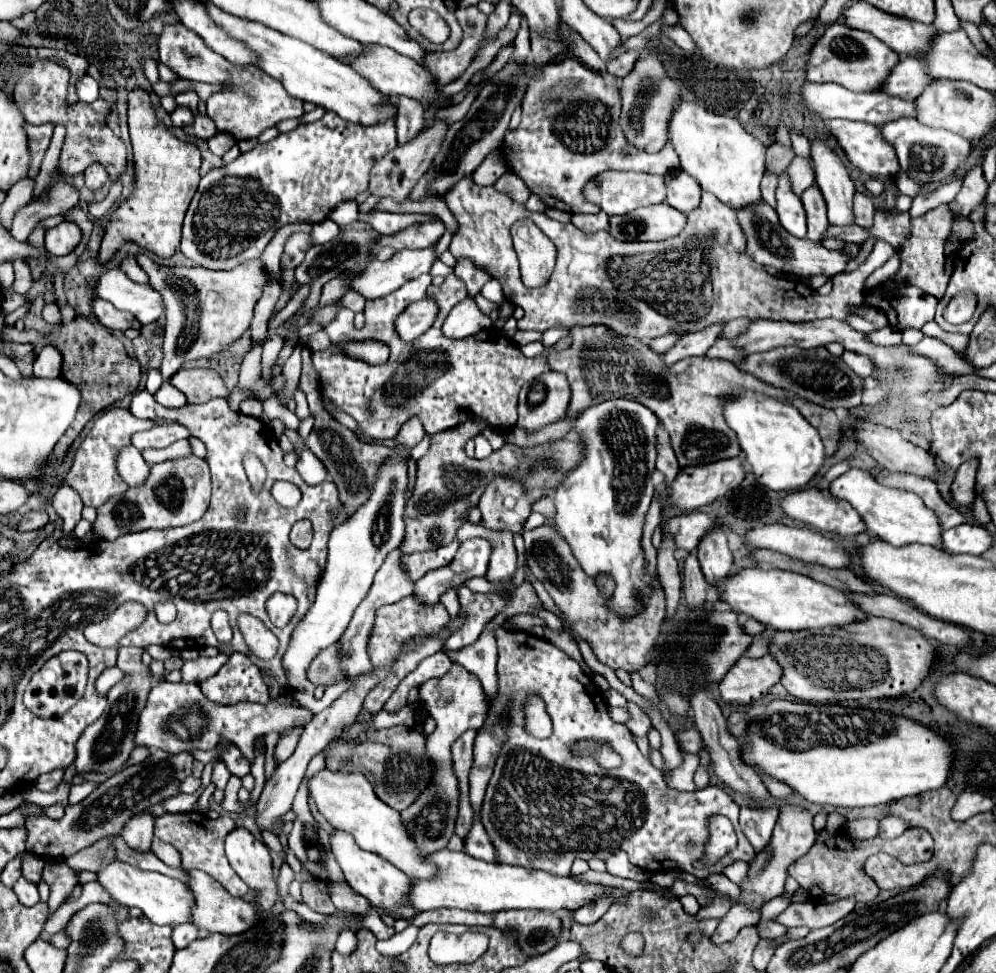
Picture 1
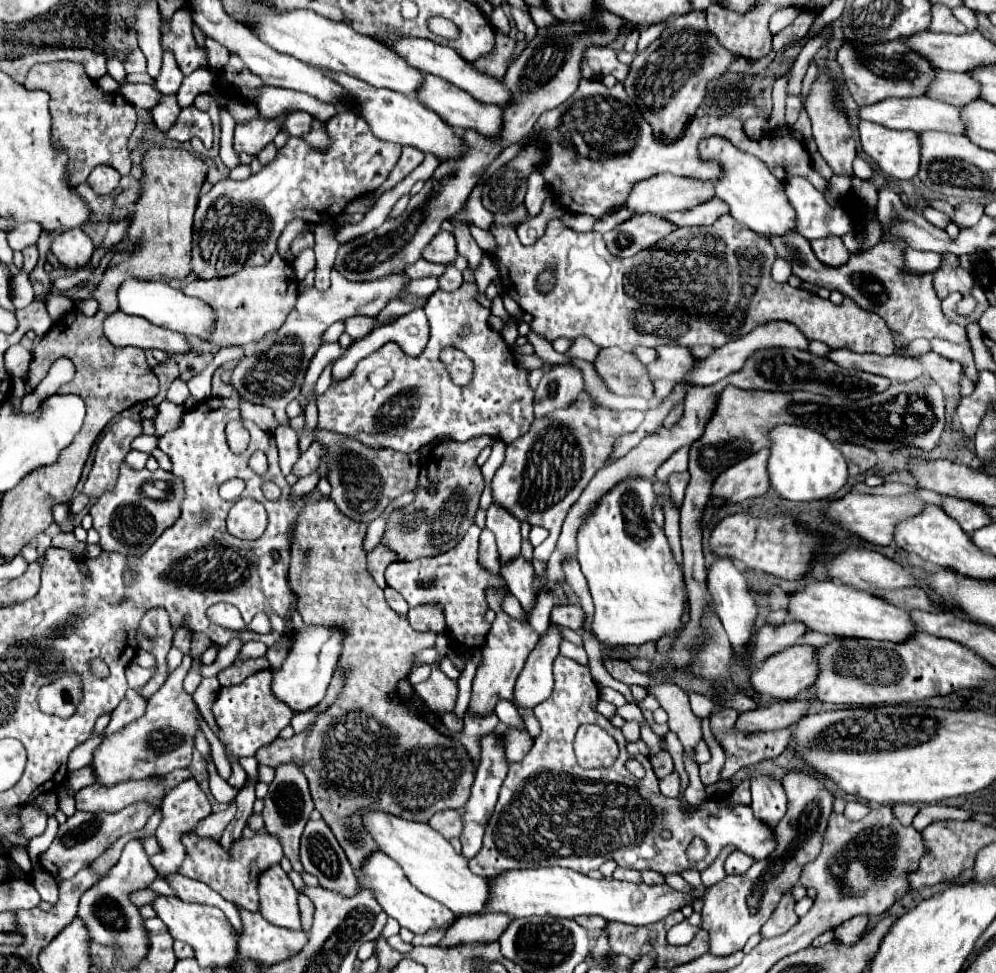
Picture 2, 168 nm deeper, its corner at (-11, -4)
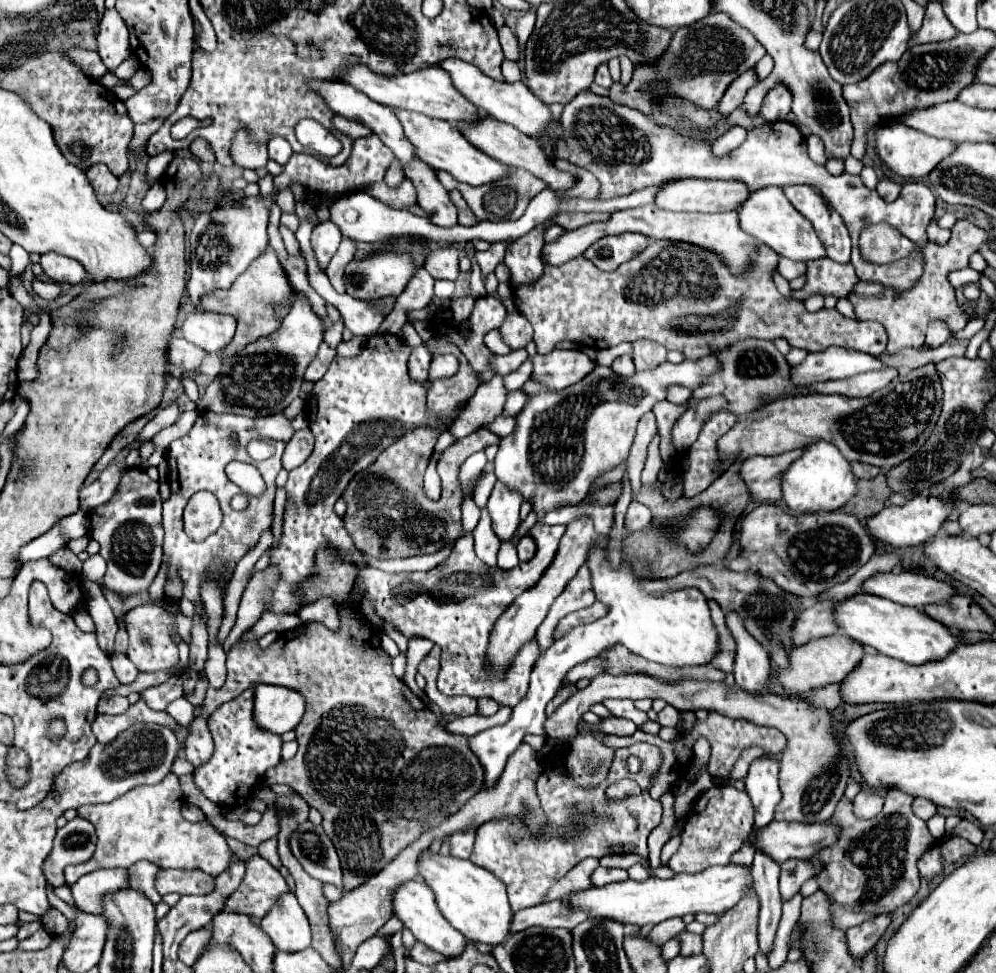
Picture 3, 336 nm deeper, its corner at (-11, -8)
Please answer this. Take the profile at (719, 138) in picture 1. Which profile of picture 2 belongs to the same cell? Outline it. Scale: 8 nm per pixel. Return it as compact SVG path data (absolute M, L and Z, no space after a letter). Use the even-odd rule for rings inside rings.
M706 137L698 143L698 157L704 163L718 163L722 173L714 181L716 197L720 197L728 207L730 215L748 229L760 235L784 235L786 231L794 229L794 209L786 199L784 185L778 181L770 169L754 155L744 153L736 145L732 145L726 137Z

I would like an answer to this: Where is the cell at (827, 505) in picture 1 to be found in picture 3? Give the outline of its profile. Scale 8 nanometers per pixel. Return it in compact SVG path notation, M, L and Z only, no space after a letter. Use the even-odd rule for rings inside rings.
M916 495L914 499L910 499L904 507L884 507L878 515L868 519L868 531L894 547L910 547L910 545L922 545L926 541L930 541L932 537L938 535L942 523L950 517L952 509L946 507L946 503L936 497L936 495Z

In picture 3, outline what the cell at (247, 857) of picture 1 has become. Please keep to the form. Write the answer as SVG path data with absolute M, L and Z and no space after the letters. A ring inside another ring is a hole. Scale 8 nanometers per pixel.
M294 893L280 897L280 901L260 921L260 927L268 933L276 949L284 953L296 953L310 947L310 925Z

